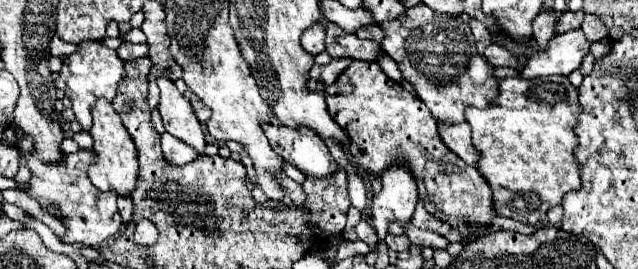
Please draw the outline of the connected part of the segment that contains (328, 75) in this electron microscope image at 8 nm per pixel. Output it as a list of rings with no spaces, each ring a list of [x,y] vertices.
[[[332,60],[332,62],[326,64],[326,66],[312,66],[312,70],[310,70],[310,82],[308,82],[310,90],[314,90],[314,86],[316,86],[318,82],[322,82],[324,86],[334,84],[336,78],[340,76],[340,72],[342,72],[348,64],[350,64],[350,60]]]

